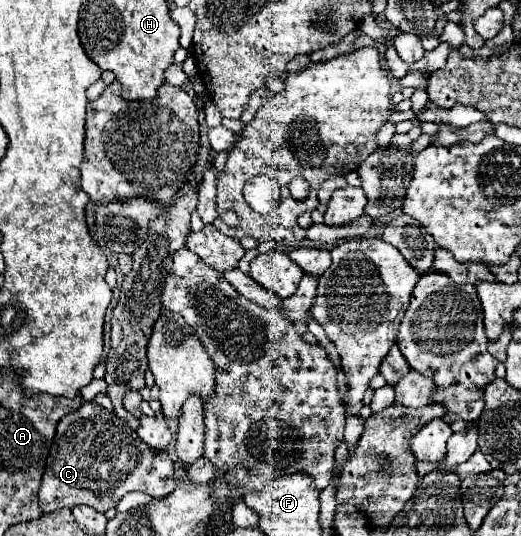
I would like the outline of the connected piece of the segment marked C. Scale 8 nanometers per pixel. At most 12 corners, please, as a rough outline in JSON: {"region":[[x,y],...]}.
{"region":[[96,402],[58,422],[46,514],[170,494],[174,462]]}

